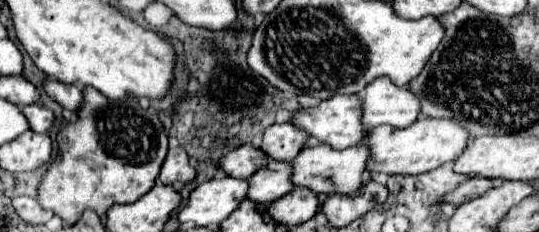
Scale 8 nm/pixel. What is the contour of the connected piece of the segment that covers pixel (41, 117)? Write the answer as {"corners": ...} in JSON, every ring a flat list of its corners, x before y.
{"corners":[[28,104,22,108,24,116,28,118,28,124,30,124,30,130,32,132,48,132,52,128,52,122,54,122,54,114,38,104]]}

